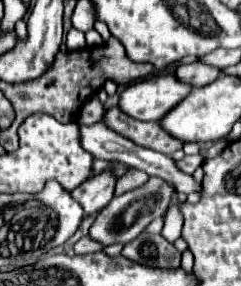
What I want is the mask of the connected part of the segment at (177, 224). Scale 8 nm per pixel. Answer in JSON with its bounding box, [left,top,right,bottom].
[160,205,184,243]

